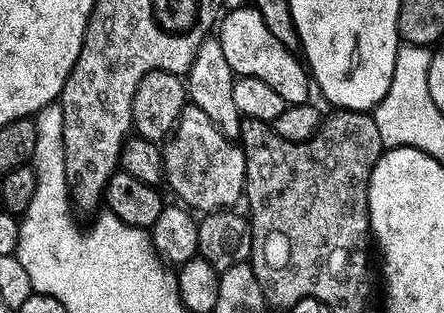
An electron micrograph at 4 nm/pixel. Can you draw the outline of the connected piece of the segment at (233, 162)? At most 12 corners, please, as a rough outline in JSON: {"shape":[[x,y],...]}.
{"shape":[[195,105],[164,143],[164,183],[190,211],[245,193],[245,152]]}

